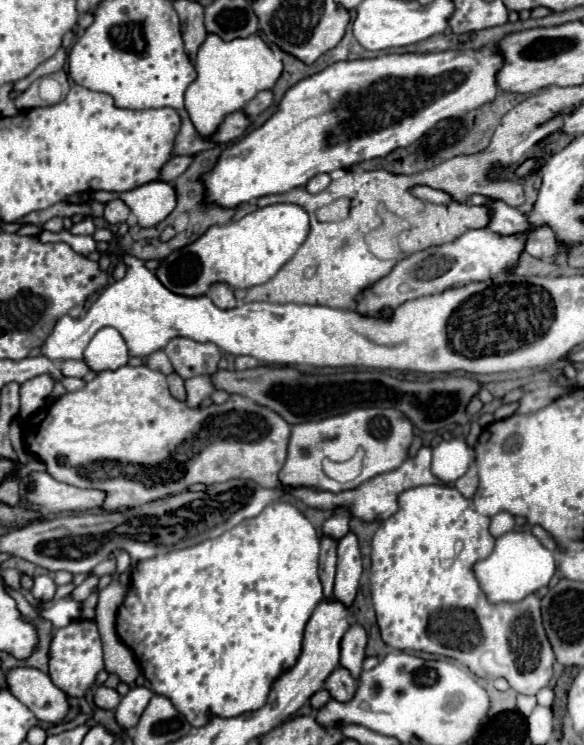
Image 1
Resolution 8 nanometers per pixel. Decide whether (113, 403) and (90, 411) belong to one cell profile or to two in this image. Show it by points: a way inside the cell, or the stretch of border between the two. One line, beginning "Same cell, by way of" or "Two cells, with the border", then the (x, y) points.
Same cell, by way of (113, 412)

